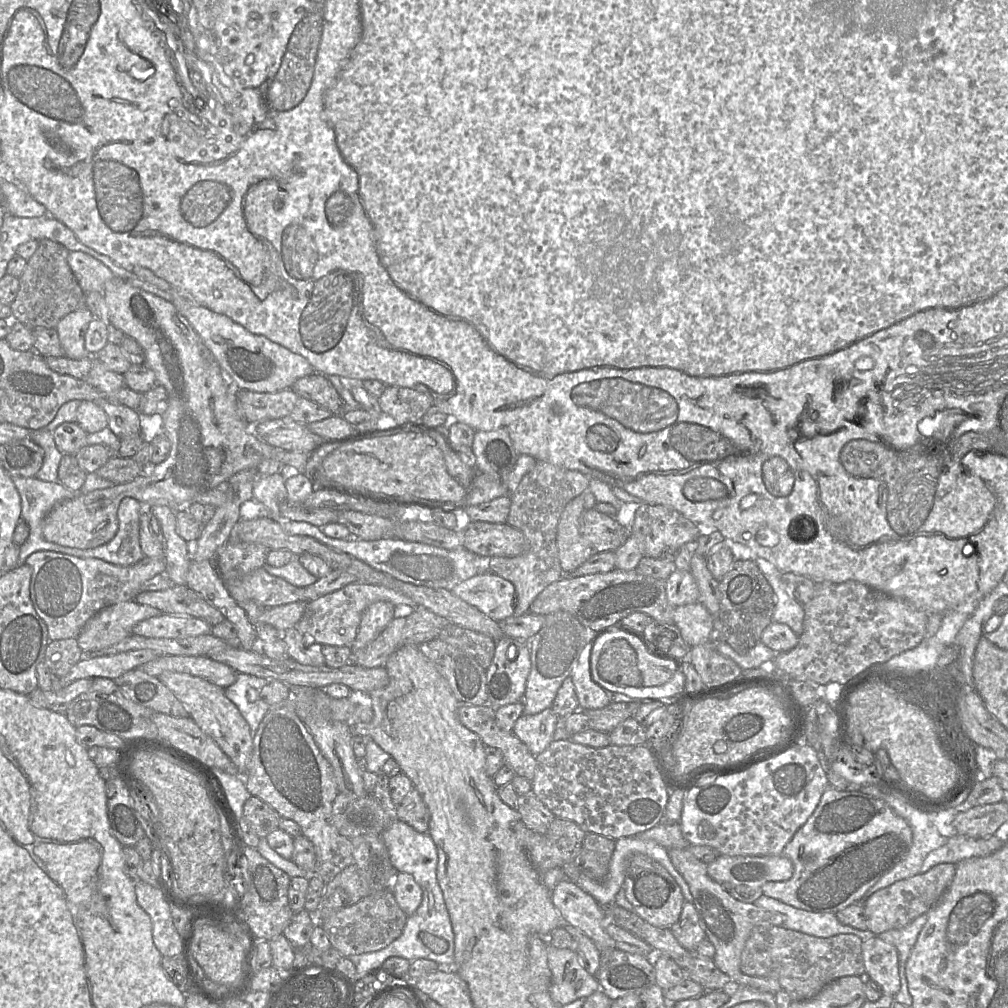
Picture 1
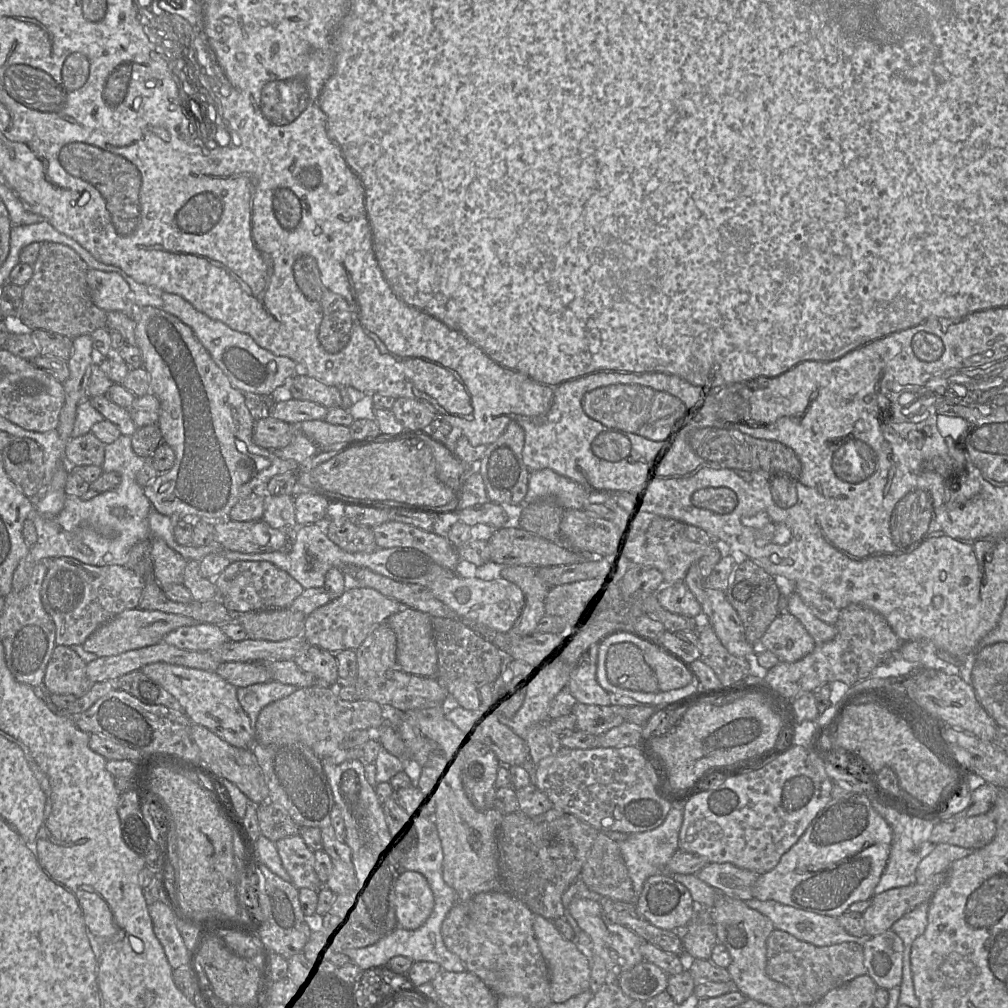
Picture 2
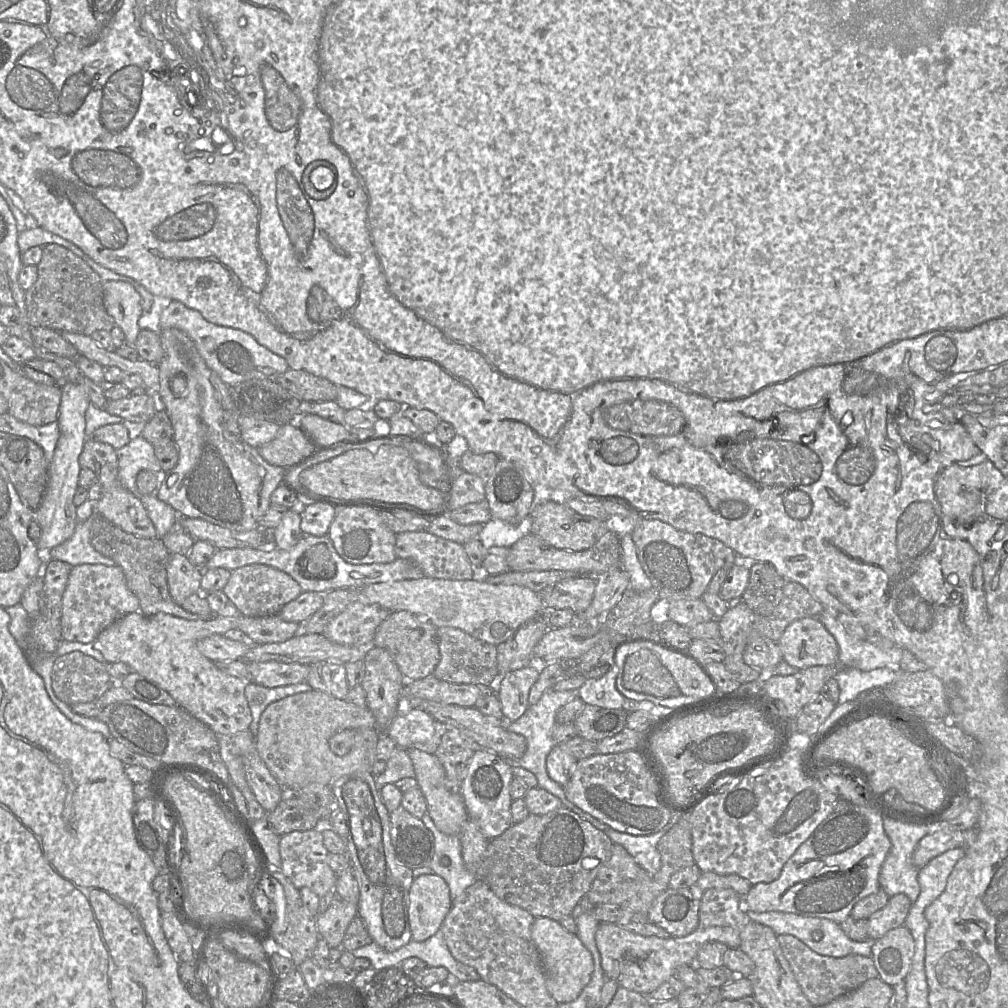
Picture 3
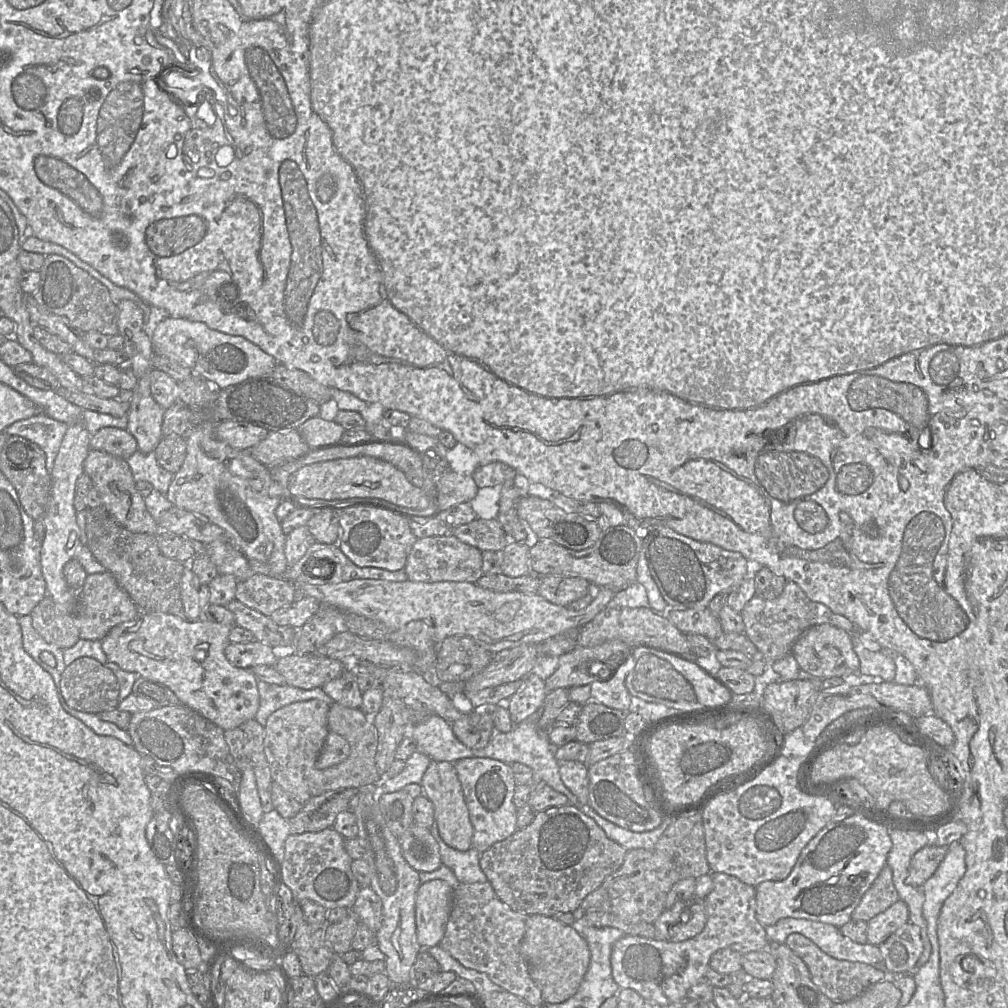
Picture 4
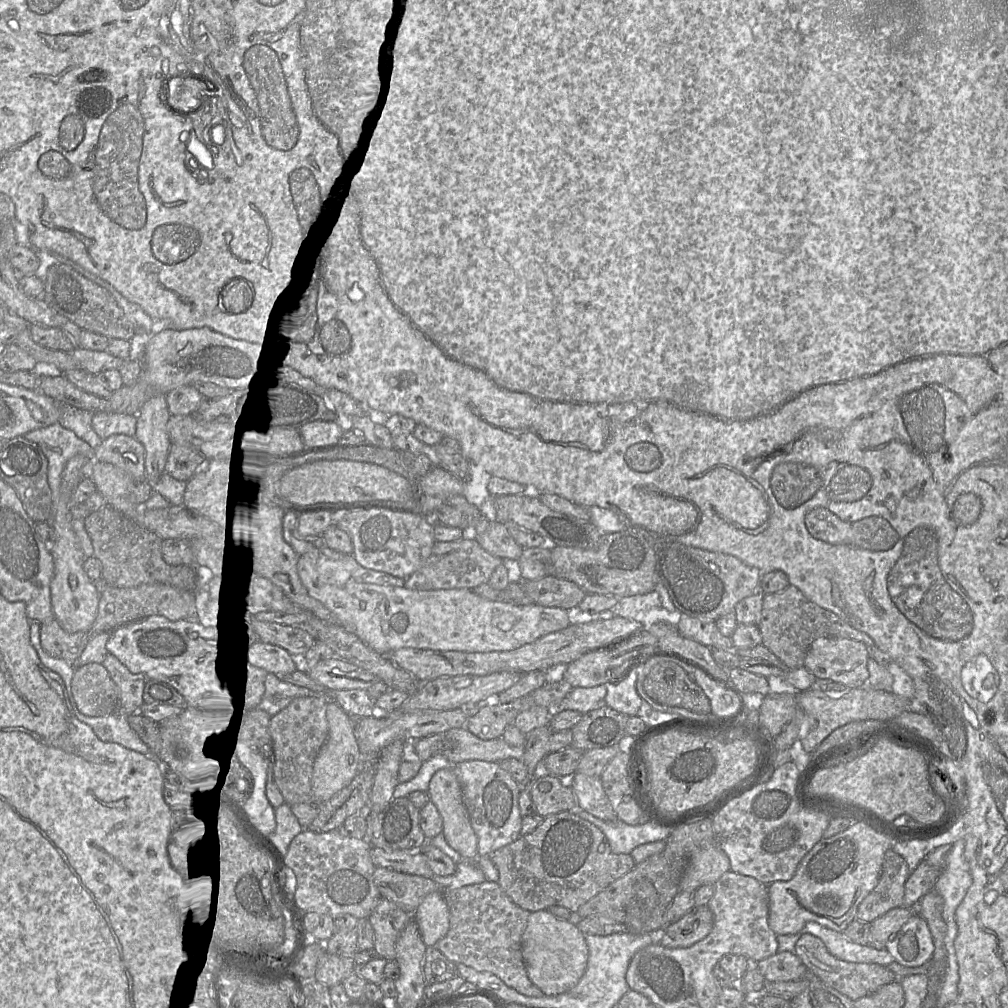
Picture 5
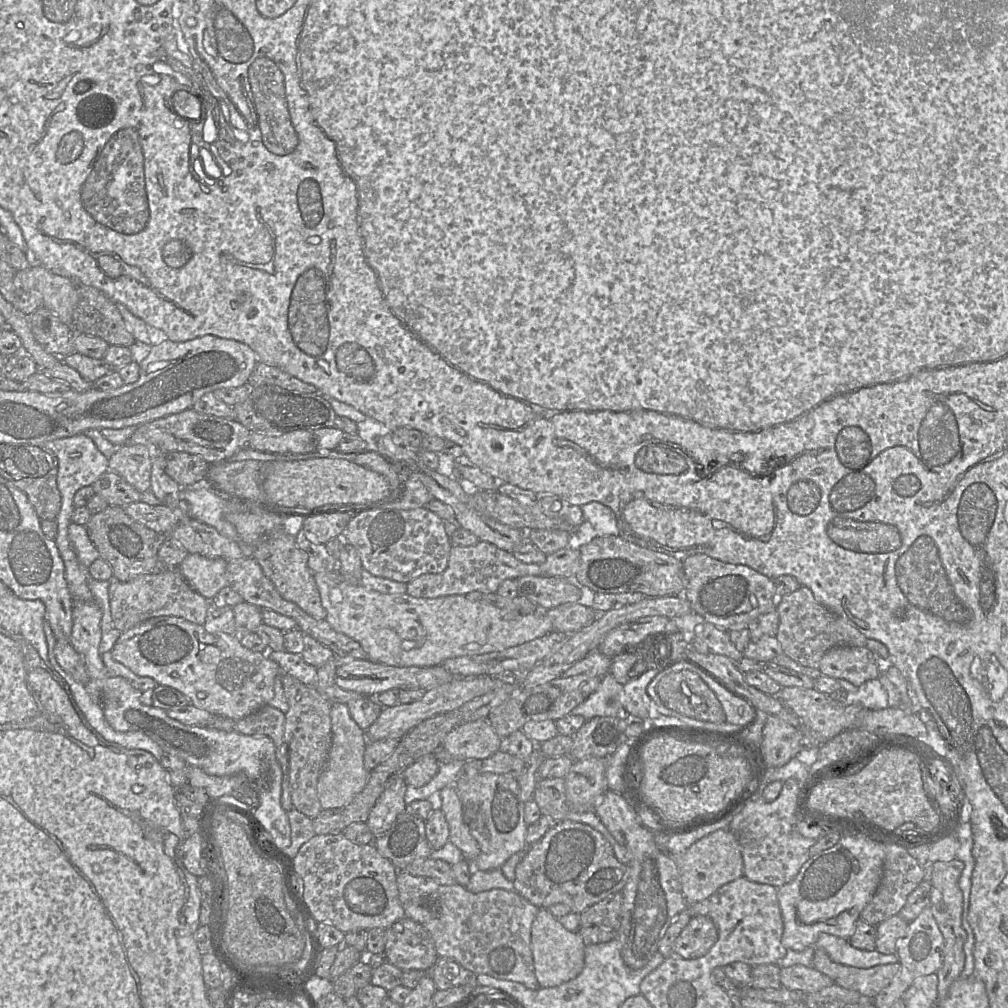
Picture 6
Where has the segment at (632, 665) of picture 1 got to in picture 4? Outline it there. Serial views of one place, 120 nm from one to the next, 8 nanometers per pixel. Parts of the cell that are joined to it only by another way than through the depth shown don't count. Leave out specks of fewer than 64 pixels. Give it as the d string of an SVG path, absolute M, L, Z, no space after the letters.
M653 654L642 655L633 670L633 686L644 694L671 701L697 701L692 685L667 661Z

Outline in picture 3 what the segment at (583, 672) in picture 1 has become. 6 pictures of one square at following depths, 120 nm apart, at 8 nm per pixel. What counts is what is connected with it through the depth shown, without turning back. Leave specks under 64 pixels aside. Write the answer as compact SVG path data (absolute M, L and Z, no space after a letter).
M610 668L604 675L599 678L587 679L584 684L577 690L571 690L576 692L576 697L581 698L585 704L595 705L607 709L619 709L622 708L624 696L616 688L616 679L618 674L618 668Z

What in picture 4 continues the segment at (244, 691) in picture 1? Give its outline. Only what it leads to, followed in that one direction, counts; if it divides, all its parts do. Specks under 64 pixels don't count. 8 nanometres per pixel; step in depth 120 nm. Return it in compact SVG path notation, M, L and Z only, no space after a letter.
M258 680L260 705L255 720L265 726L268 717L276 710L295 703L311 699L322 700L330 705L334 702L322 688L301 689L289 685L276 685Z

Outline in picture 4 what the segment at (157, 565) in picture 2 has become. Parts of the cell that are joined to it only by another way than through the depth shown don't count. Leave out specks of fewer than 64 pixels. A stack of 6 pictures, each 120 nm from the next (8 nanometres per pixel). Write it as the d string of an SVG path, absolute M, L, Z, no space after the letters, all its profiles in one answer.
M188 564L181 578L181 601L187 620L201 620L205 608L210 604L209 599L208 586L200 583Z

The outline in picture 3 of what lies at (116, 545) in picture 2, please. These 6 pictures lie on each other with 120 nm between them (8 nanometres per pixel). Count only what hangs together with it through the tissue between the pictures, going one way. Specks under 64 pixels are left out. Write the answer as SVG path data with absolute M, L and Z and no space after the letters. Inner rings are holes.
M137 432L133 433L127 445L116 449L118 478L122 486L139 499L143 497L136 485L136 477L140 471L149 470L155 473L158 478L158 486L165 474L155 456L154 450L154 445ZM91 517L83 522L78 521L75 527L75 531L69 539L67 539L62 544L52 548L46 556L41 555L41 557L45 561L60 560L62 562L68 563L72 567L82 564L101 564L106 566L116 565L113 560L101 555L93 548L90 542L90 528L91 528Z

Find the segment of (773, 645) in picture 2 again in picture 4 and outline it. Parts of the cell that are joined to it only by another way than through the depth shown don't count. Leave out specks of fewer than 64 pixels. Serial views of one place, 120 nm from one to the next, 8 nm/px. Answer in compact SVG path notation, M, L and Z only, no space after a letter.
M830 624L814 625L804 631L792 647L794 656L801 670L813 678L842 677L850 674L861 674L860 662L853 649L851 634Z

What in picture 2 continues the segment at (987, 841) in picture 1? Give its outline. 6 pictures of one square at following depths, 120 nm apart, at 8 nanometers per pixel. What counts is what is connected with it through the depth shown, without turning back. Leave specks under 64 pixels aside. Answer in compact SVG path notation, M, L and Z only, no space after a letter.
M947 843L937 844L934 850L919 863L916 883L923 884L933 875L946 872L952 862L967 857L977 849L963 848Z

